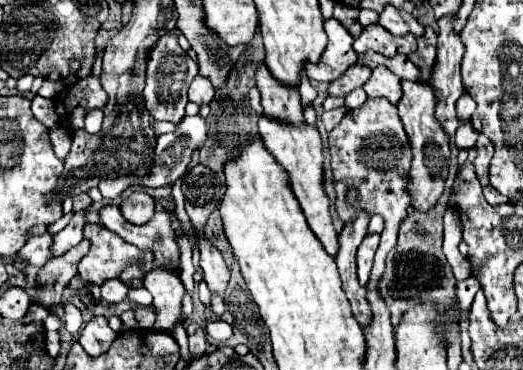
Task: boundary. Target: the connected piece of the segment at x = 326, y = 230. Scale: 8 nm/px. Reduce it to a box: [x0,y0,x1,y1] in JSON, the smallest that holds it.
[258,117,340,257]

